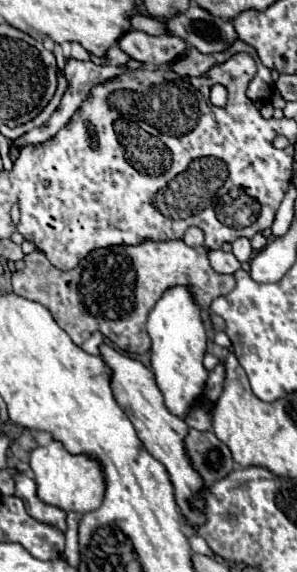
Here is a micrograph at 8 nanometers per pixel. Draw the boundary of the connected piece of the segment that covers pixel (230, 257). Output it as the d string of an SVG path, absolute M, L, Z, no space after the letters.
M209 251L209 261L211 261L211 267L223 275L235 275L241 269L241 263L235 259L233 253Z

